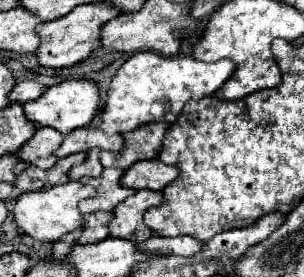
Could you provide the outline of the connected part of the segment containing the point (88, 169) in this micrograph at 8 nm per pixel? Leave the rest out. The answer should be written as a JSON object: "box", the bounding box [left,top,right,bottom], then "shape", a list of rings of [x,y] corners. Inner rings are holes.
{"box":[69,151,103,181],"shape":[[[89,151],[85,163],[75,165],[75,167],[69,171],[69,177],[71,177],[73,181],[79,181],[81,177],[99,177],[101,171],[103,171],[103,167],[101,167],[101,163],[99,163],[99,153],[101,153],[101,151]]]}

